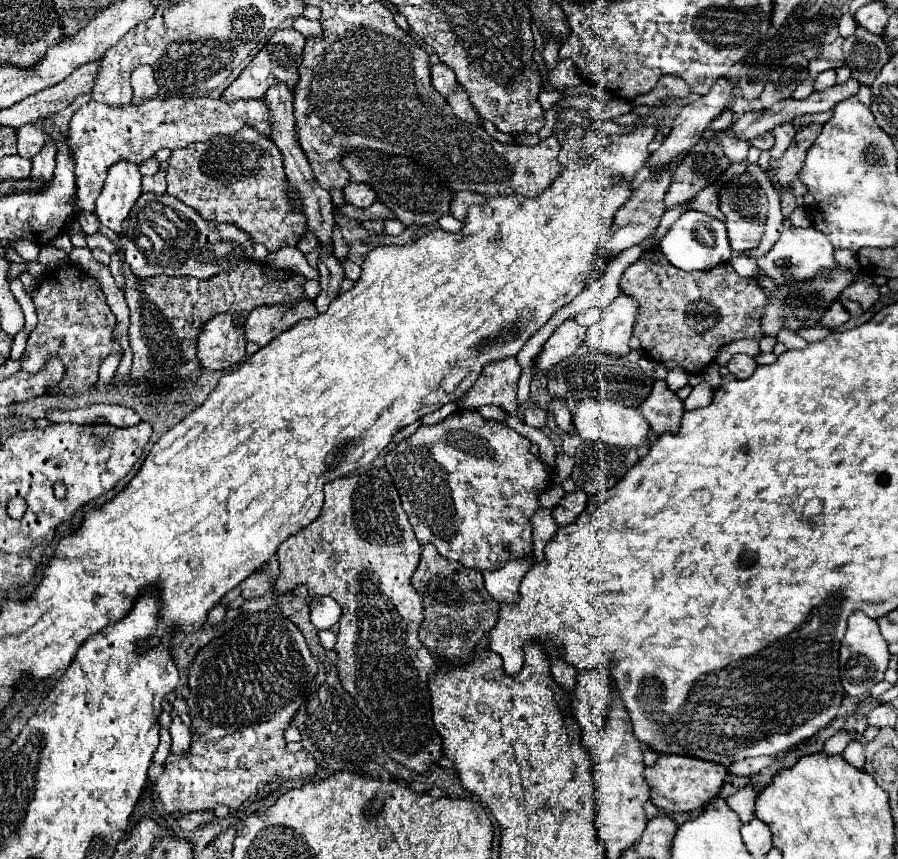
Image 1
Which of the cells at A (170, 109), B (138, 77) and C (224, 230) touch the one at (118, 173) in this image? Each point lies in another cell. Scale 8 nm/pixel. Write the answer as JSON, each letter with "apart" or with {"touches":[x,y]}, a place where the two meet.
{"A":{"touches":[106,175]},"B":"apart","C":{"touches":[129,212]}}

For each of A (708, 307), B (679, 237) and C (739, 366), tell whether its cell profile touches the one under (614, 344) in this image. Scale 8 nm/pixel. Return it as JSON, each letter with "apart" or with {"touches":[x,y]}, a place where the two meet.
{"A":{"touches":[638,308]},"B":"apart","C":"apart"}

